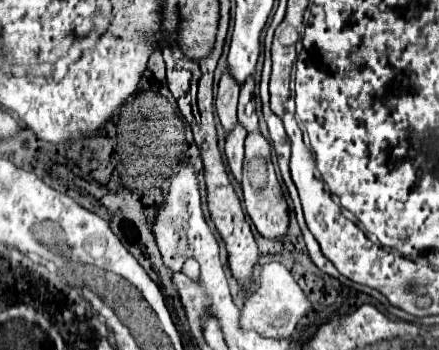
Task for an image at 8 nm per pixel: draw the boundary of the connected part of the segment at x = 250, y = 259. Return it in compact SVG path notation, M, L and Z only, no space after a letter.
M199 91L197 95L197 111L199 111L199 121L193 117L193 113L189 111L191 107L187 105L187 101L181 101L181 109L183 109L183 115L187 117L191 129L193 129L193 135L195 135L195 143L201 151L201 157L203 157L203 165L205 165L205 183L207 183L207 203L209 203L209 213L211 213L211 219L219 231L219 235L223 237L225 245L227 245L227 253L229 253L229 267L233 271L233 275L239 279L239 283L243 285L249 285L251 283L251 271L253 271L253 265L257 263L257 257L259 257L259 249L257 249L257 243L253 239L253 233L251 233L251 227L249 223L245 221L245 215L243 215L243 209L241 209L241 201L227 177L227 169L223 165L223 159L221 159L221 153L219 153L219 147L217 147L217 131L215 131L215 121L213 121L213 95L211 91Z

